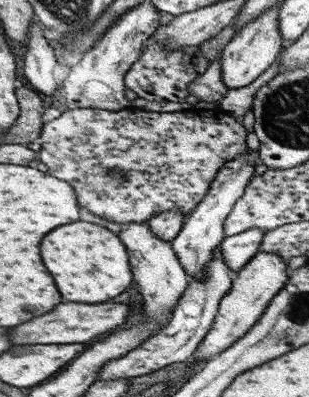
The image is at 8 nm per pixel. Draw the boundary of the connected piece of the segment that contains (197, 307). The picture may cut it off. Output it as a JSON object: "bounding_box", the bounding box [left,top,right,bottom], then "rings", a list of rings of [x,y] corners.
{"bounding_box":[96,246,232,381],"rings":[[[217,246],[212,253],[212,259],[204,271],[204,278],[200,281],[188,278],[188,287],[184,289],[182,296],[176,301],[171,316],[166,325],[150,338],[140,342],[137,348],[131,349],[113,360],[106,361],[102,368],[98,368],[96,381],[114,381],[114,379],[129,379],[140,375],[146,375],[160,367],[172,365],[189,360],[193,351],[201,344],[206,332],[209,331],[214,316],[218,311],[218,304],[231,286],[232,274],[228,265],[222,260],[222,253]]]}

